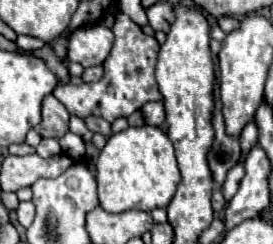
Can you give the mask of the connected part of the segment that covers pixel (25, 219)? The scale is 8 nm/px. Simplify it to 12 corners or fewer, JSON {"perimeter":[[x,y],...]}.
{"perimeter":[[21,202],[17,208],[19,224],[29,228],[35,218],[35,206]]}

